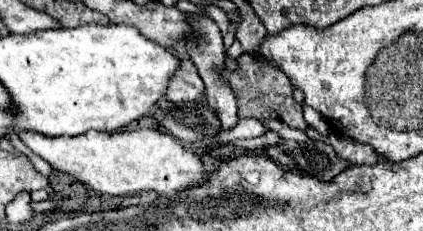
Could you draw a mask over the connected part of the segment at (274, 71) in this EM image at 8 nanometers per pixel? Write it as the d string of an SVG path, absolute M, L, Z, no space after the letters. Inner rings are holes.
M242 54L238 58L238 66L240 68L236 72L224 70L224 74L226 74L226 78L230 78L230 86L234 86L240 116L250 116L250 118L258 118L258 120L260 120L260 116L262 118L280 118L290 128L298 128L298 130L306 128L306 122L302 118L302 106L292 100L292 84L288 80L288 76L276 64L268 62L262 56Z

